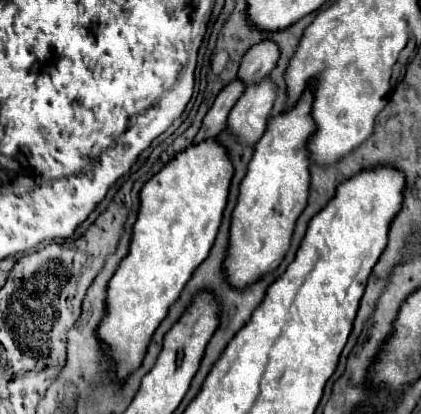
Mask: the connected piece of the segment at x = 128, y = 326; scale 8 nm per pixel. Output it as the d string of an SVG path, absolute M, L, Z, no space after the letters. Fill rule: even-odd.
M208 138L178 152L144 184L130 252L108 284L108 312L98 326L98 338L108 346L118 380L128 378L142 364L154 330L178 300L192 272L208 258L228 204L232 176L228 150Z

